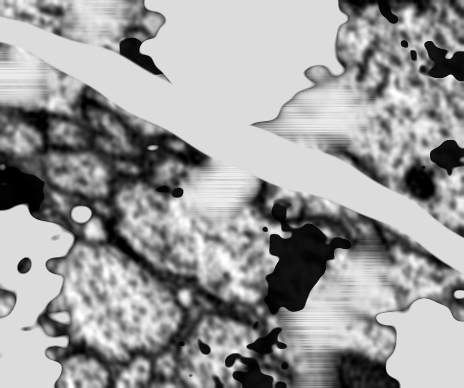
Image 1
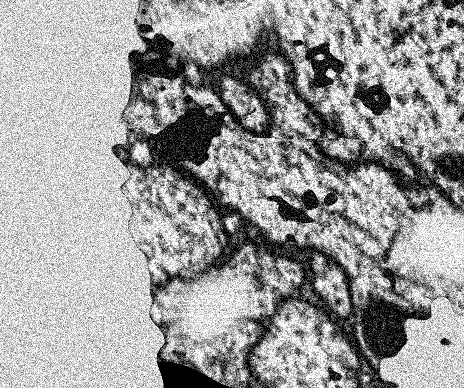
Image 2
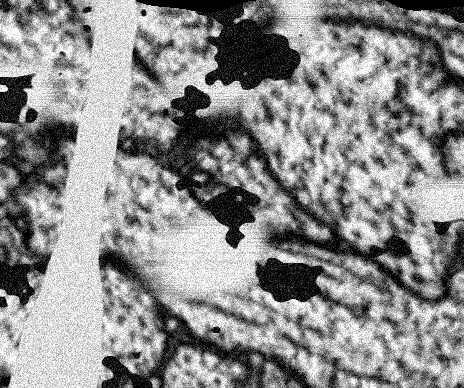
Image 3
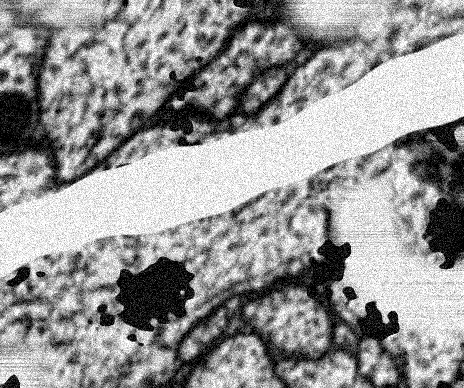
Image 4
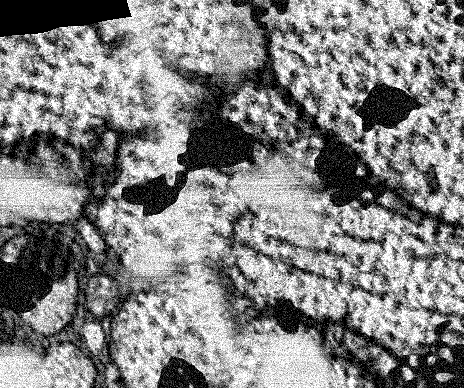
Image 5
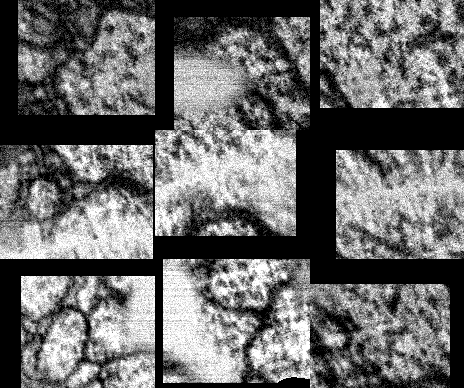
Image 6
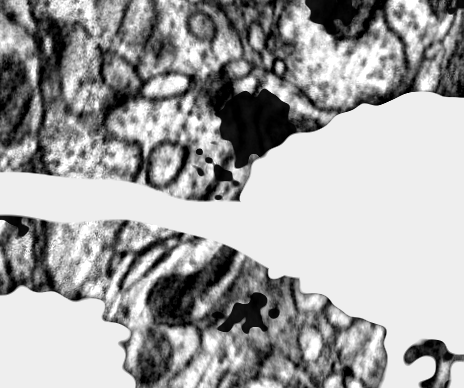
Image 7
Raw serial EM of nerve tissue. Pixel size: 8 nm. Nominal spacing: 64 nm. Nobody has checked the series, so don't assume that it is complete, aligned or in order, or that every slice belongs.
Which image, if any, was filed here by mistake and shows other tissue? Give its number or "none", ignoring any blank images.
7

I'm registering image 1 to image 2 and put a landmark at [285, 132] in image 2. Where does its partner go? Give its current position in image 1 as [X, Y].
[275, 192]

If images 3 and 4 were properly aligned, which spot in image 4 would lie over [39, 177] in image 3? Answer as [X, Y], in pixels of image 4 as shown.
[430, 201]

